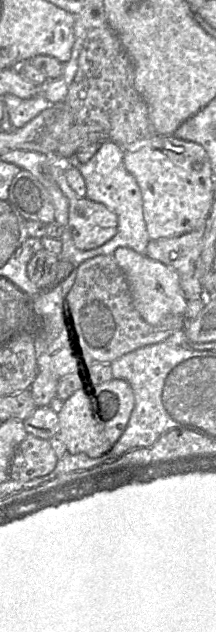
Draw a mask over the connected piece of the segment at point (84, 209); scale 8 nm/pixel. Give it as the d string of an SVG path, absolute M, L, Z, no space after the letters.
M60 162L49 164L49 174L67 200L68 222L65 230L78 250L96 249L116 235L117 215L102 204L77 196L67 184Z

